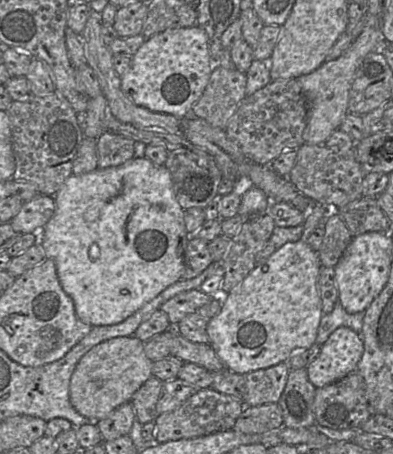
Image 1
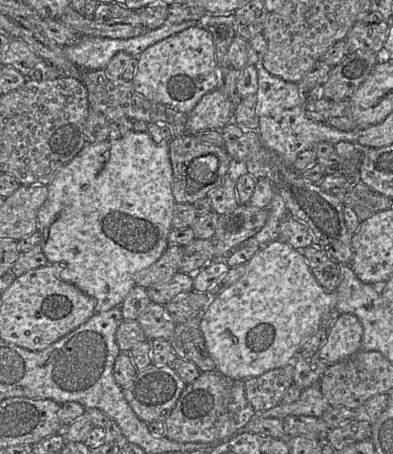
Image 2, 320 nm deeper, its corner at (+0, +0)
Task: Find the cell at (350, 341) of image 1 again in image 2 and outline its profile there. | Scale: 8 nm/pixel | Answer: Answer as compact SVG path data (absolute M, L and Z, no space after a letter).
M352 313L341 314L332 326L326 343L321 347L318 356L332 365L347 359L361 350L363 325Z

